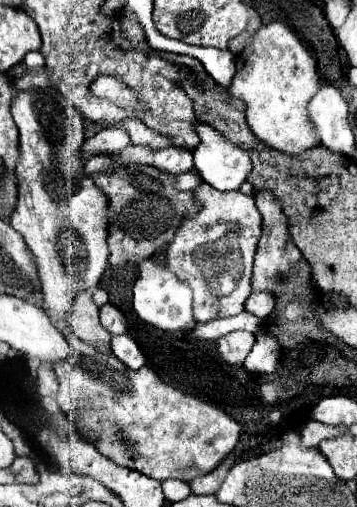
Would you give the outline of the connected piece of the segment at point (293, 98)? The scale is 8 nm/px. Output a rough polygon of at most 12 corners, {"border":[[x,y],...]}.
{"border":[[283,22],[237,56],[229,92],[259,142],[321,144],[307,112],[313,54]]}

